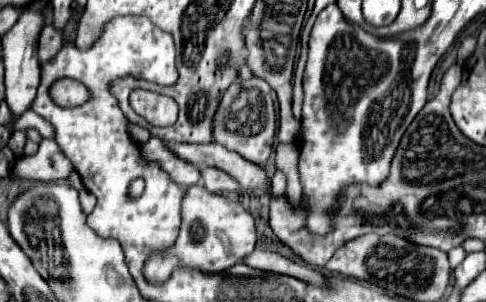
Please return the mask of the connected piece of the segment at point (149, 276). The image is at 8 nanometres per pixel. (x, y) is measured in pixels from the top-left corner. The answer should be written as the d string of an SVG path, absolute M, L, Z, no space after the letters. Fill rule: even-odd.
M194 184L182 198L182 224L174 248L164 256L154 256L144 266L144 276L150 282L164 282L174 268L186 266L202 272L224 272L230 266L242 262L254 250L256 228L254 218L242 208L240 202L232 202L222 194L206 192L206 188Z

